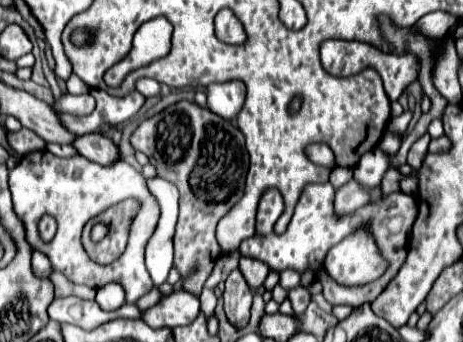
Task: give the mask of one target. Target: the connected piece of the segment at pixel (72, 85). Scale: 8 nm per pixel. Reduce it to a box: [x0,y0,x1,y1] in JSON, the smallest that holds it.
[67,76,89,94]

